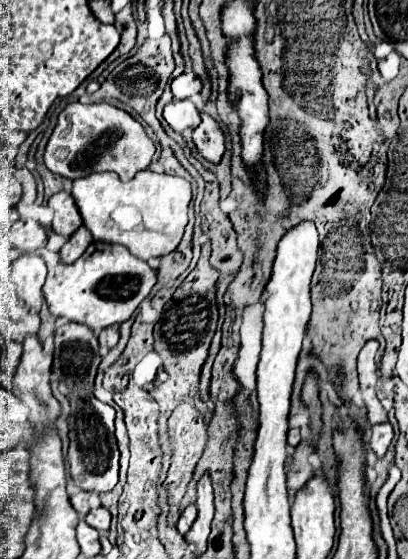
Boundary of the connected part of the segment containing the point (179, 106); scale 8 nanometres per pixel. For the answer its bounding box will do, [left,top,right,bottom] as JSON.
[164,99,200,133]

